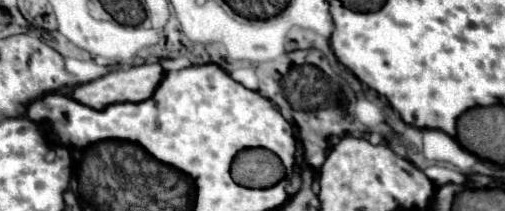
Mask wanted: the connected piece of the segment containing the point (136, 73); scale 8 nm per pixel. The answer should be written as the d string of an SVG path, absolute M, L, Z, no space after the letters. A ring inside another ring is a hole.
M159 62L127 70L119 68L93 82L77 86L73 98L95 110L103 110L105 106L117 102L143 102L153 96L155 88L163 80L163 74L165 70Z

